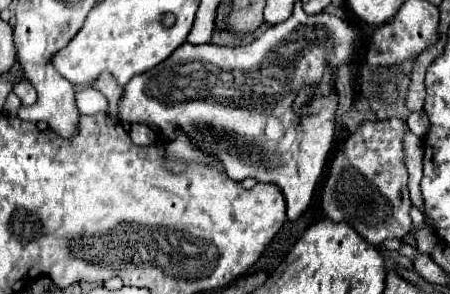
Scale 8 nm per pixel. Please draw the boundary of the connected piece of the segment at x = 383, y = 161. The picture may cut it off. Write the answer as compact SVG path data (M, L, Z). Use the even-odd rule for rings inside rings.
M399 119L363 121L335 153L329 177L323 185L323 213L337 223L343 221L351 225L371 245L379 245L385 239L401 239L411 227L411 201L401 145L405 131L407 125ZM361 129L369 129L369 139L363 137Z

